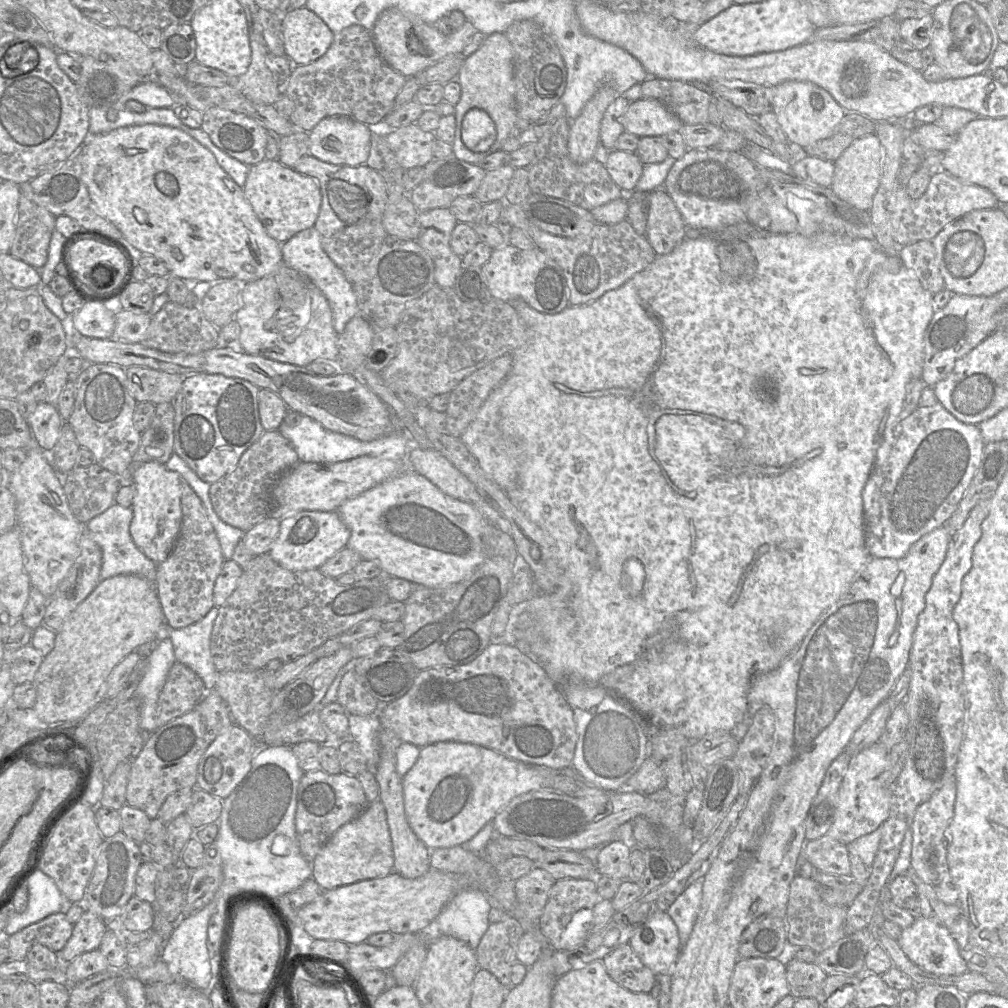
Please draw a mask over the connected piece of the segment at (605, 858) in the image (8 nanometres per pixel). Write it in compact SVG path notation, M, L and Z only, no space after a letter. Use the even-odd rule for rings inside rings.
M619 840L604 844L596 859L596 871L599 875L613 879L628 879L630 872L629 857L631 845Z

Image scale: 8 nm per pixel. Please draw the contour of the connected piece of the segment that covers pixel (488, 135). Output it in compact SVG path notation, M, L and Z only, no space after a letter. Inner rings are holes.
M472 108L465 114L462 122L462 142L469 150L475 153L485 152L496 138L495 122L486 111Z

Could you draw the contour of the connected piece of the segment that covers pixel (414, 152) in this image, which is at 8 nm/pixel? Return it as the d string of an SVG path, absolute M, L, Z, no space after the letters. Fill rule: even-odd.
M416 123L394 129L387 136L388 144L399 164L409 170L424 167L432 161L435 132L425 132Z

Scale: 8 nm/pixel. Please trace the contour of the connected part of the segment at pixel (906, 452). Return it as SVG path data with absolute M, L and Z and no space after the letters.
M939 402L899 418L876 451L862 493L869 557L902 558L922 536L944 526L966 493L984 446L978 425L959 421Z

